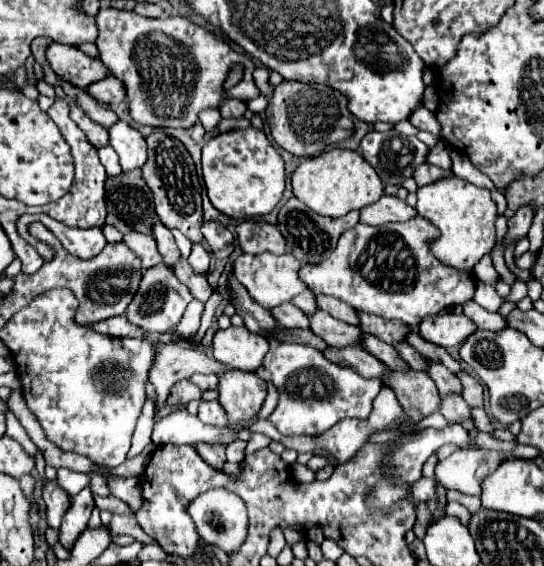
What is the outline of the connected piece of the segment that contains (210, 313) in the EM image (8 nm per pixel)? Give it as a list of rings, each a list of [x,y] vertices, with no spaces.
[[[213,292],[212,296],[206,302],[203,316],[201,318],[200,327],[194,338],[195,346],[197,348],[201,346],[201,341],[202,341],[207,329],[211,326],[211,324],[213,322],[215,310],[218,307],[218,305],[221,303],[222,300],[223,300],[223,297],[221,296],[220,293]]]

